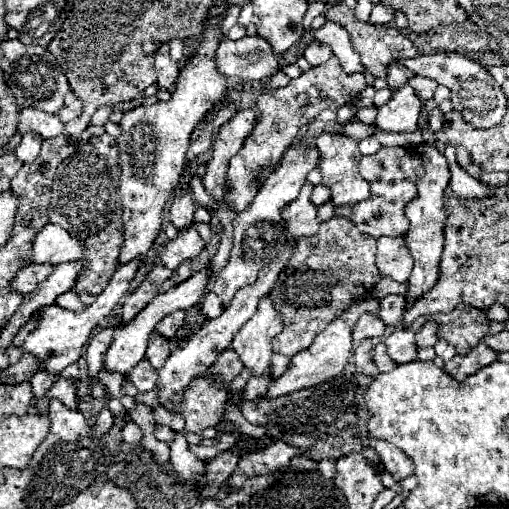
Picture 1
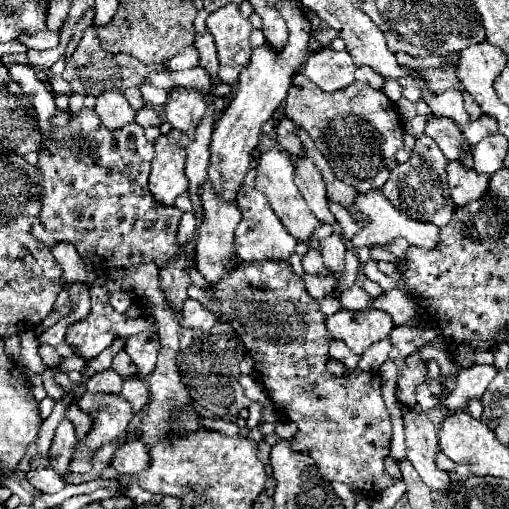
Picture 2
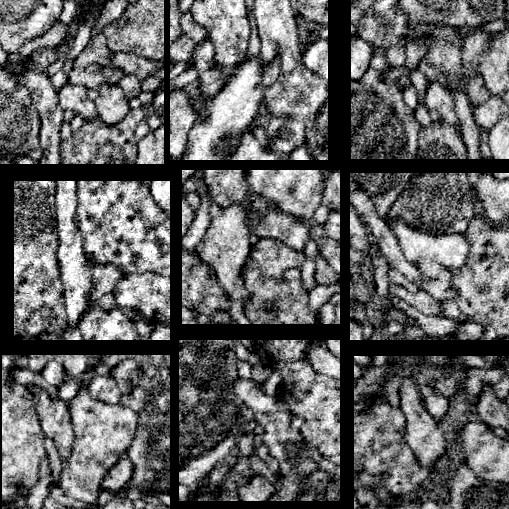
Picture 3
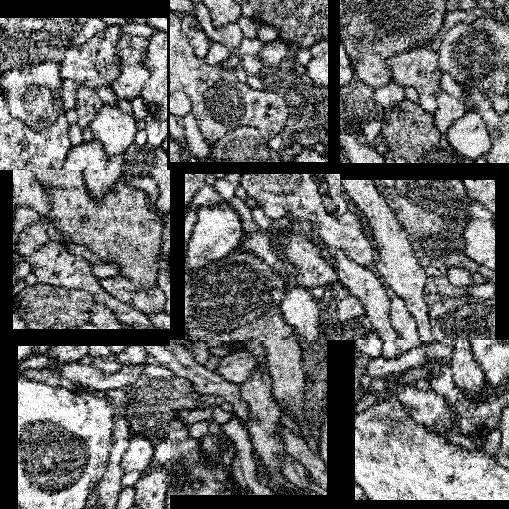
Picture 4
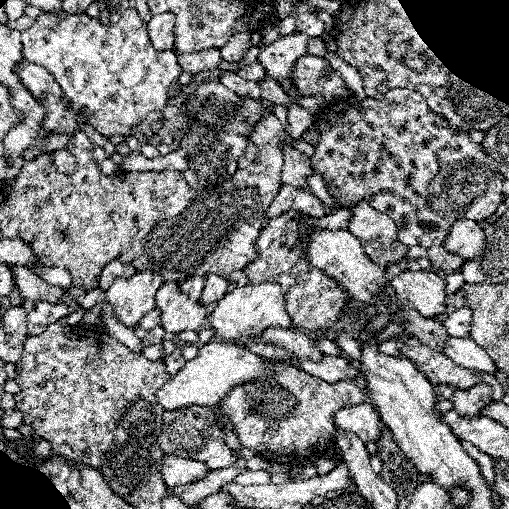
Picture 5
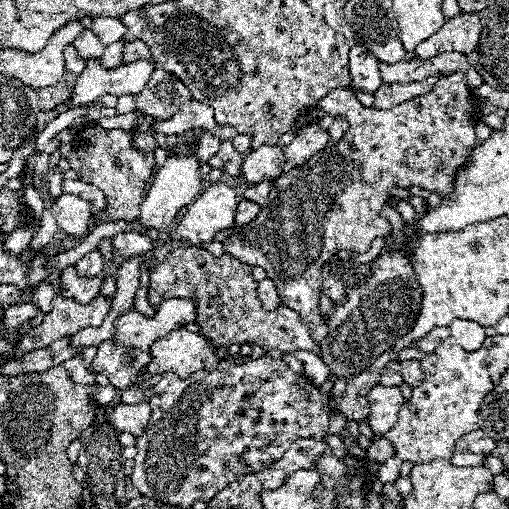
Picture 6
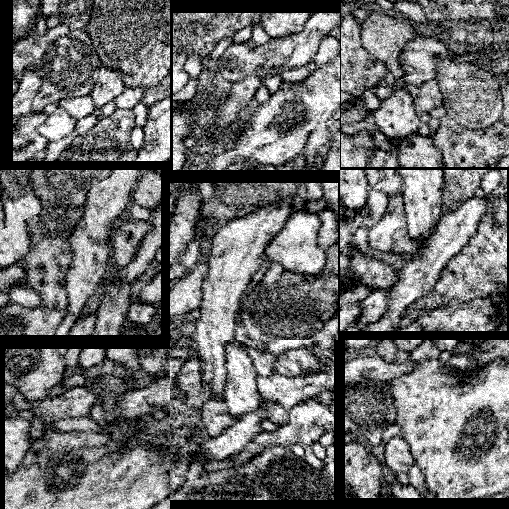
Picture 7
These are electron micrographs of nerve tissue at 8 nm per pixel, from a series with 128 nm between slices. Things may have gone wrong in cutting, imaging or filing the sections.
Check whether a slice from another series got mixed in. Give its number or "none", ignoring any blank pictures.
none

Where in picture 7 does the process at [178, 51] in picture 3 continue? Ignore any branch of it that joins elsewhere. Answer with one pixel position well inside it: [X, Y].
[329, 47]

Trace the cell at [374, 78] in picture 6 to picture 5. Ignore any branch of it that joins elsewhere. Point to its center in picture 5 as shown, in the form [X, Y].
[40, 315]

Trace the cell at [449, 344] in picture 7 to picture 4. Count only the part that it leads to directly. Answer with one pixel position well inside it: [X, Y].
[98, 350]

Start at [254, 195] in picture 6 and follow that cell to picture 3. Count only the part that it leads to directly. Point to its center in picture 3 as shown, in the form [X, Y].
[324, 275]

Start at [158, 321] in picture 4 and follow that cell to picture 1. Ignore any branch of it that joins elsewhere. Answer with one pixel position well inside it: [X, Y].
[362, 357]

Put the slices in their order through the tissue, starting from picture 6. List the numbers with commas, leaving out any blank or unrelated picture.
6, 5, 2, 3, 1, 7, 4

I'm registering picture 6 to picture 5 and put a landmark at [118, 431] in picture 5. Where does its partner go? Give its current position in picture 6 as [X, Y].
[215, 35]

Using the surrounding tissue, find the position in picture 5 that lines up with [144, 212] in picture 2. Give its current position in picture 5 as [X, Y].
[361, 187]

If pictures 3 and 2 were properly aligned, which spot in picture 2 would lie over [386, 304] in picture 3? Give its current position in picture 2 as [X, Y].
[382, 293]

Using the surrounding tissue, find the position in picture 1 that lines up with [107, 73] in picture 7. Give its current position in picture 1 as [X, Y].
[78, 87]

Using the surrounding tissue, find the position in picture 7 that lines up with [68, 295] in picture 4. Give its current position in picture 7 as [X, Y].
[451, 303]

